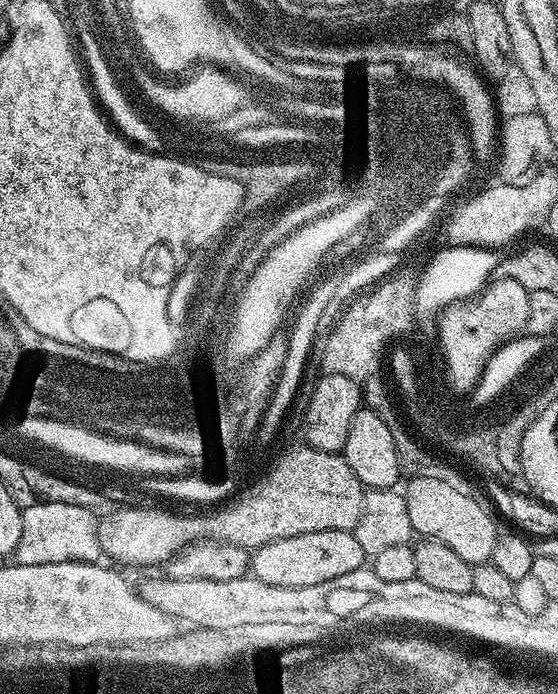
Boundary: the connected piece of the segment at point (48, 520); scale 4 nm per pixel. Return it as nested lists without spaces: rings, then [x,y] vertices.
[[[38,500],[21,511],[22,535],[14,553],[22,565],[50,565],[56,562],[78,561],[81,564],[99,563],[103,552],[98,542],[99,528],[95,513],[86,507]]]

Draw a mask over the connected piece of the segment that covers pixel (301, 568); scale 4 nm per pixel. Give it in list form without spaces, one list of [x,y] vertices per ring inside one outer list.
[[[318,530],[314,534],[298,534],[294,538],[282,538],[255,549],[250,556],[250,572],[257,580],[270,582],[270,586],[318,586],[318,582],[330,582],[332,578],[342,578],[352,570],[365,567],[366,555],[358,544],[355,531]]]

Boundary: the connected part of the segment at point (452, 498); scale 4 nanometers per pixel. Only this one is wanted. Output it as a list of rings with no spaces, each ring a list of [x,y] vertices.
[[[412,476],[408,481],[408,489],[404,488],[402,493],[406,510],[409,511],[410,526],[417,537],[437,540],[450,546],[458,558],[471,565],[491,561],[498,529],[495,518],[484,509],[484,504],[478,497],[459,488],[458,483],[444,481],[440,477]]]

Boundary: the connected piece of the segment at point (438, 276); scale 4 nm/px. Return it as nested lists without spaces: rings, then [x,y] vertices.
[[[444,246],[444,249],[438,251],[427,264],[416,284],[414,290],[415,319],[413,318],[415,327],[426,336],[433,333],[434,336],[437,333],[438,314],[440,316],[444,309],[476,296],[489,283],[490,272],[495,273],[499,269],[501,259],[501,253],[497,249]]]

